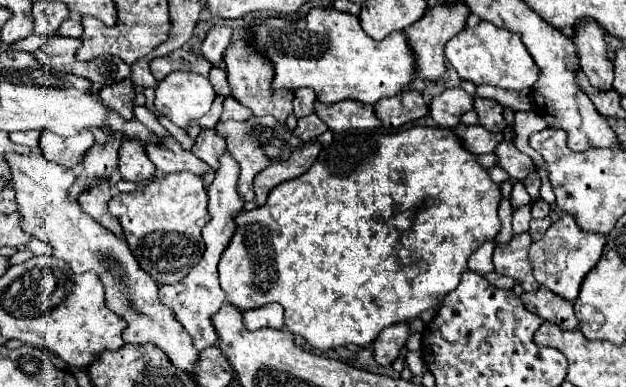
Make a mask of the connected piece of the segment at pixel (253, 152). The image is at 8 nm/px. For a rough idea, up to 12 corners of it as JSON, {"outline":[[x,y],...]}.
{"outline":[[277,119],[219,121],[217,135],[239,163],[237,193],[285,161],[301,141]]}

